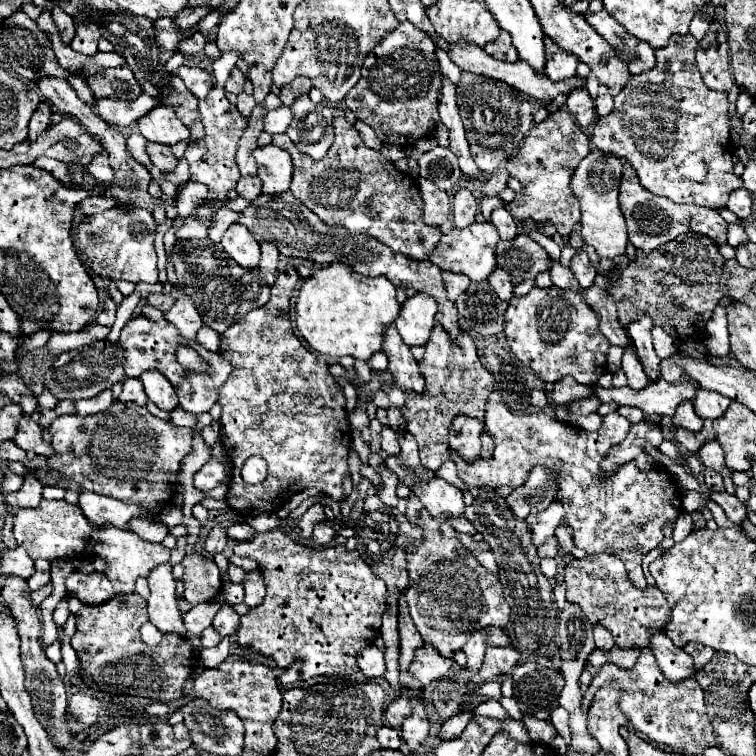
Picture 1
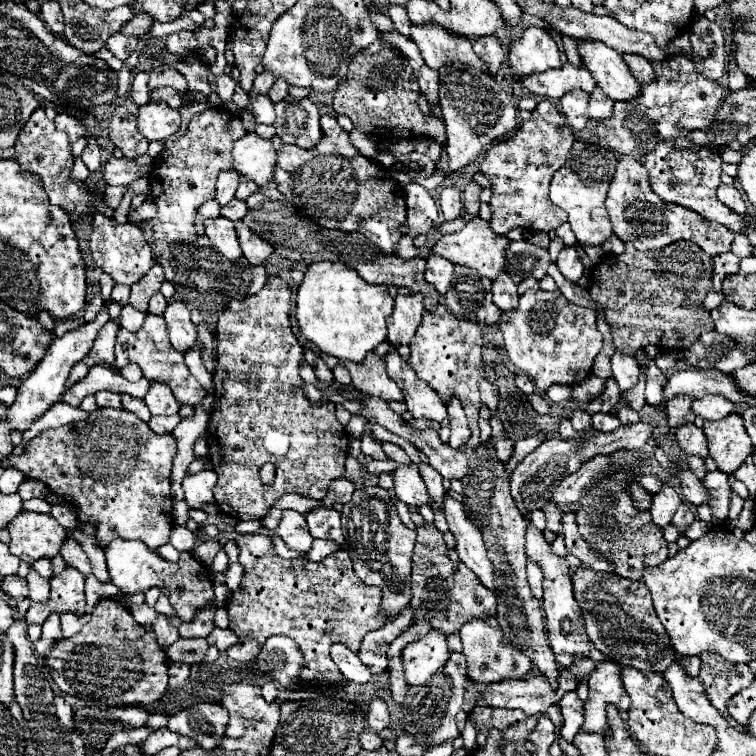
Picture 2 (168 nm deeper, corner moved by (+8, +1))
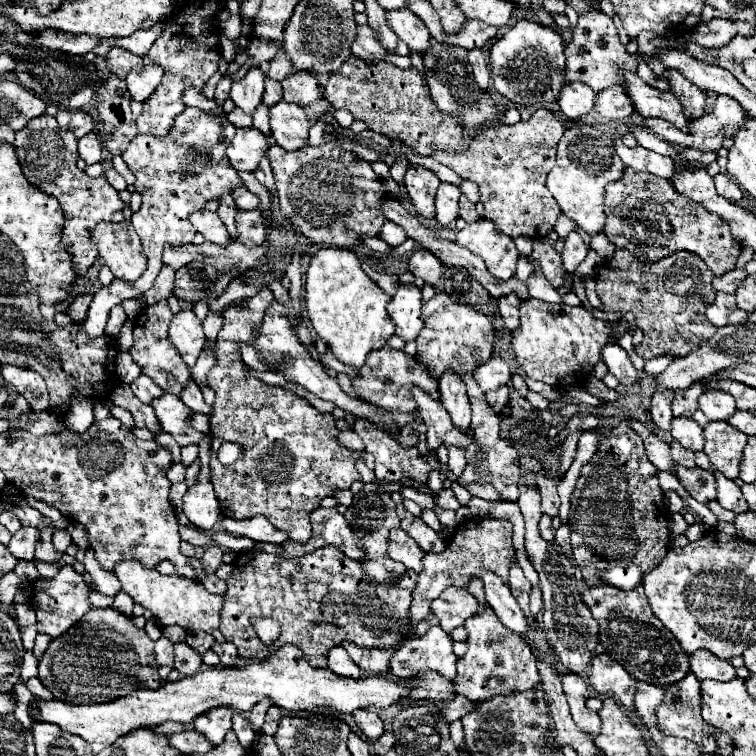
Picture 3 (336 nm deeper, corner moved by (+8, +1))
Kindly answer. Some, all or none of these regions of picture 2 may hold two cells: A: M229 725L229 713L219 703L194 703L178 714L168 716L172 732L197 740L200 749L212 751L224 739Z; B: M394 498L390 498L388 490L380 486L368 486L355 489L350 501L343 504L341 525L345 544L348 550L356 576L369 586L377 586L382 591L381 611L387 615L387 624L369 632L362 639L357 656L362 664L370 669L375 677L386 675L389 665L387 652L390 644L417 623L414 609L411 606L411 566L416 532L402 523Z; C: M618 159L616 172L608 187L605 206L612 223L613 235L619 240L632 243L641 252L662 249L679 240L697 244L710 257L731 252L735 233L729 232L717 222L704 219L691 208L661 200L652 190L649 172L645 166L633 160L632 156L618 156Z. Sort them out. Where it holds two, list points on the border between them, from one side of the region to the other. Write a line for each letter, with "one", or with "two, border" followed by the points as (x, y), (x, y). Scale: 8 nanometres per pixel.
A: one
B: two, border (410, 605), (408, 604), (393, 619), (387, 621)
C: one

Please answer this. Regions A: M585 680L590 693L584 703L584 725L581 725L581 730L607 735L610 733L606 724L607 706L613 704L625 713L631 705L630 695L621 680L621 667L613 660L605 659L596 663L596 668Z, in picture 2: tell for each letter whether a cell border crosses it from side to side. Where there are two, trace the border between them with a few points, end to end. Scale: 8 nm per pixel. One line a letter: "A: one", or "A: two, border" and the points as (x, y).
A: one

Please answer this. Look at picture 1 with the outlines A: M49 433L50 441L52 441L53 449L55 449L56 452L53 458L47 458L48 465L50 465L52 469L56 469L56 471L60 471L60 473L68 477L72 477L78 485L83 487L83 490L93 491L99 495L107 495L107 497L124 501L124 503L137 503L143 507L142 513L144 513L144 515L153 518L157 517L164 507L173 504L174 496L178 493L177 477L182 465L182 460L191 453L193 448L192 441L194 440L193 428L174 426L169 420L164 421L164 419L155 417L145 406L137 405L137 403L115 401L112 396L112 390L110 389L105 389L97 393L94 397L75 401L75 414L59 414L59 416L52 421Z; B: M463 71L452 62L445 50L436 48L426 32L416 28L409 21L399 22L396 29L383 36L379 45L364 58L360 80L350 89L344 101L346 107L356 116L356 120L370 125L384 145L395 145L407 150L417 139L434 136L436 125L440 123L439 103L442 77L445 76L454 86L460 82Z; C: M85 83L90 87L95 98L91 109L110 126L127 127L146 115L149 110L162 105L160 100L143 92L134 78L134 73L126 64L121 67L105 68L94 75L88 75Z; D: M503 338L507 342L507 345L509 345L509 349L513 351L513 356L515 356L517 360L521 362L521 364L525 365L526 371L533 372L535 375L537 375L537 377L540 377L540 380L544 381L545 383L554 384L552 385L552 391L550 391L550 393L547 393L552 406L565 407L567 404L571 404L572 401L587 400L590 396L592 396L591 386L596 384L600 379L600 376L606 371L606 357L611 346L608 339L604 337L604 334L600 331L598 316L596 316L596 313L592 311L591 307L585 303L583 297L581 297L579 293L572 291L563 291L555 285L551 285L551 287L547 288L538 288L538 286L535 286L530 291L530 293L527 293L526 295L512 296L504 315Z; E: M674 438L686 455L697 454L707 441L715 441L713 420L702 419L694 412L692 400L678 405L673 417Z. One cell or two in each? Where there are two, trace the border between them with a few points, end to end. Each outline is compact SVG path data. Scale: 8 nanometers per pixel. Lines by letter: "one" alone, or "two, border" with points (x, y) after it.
A: two, border (115, 401), (99, 412), (86, 416), (75, 414)
B: two, border (436, 48), (435, 56), (439, 63), (439, 71), (443, 75)
C: two, border (143, 92), (131, 100), (116, 97), (95, 98)
D: two, border (553, 383), (564, 376), (570, 375), (580, 383), (590, 386)
E: two, border (703, 420), (701, 428), (697, 431), (684, 428), (676, 428), (674, 430)

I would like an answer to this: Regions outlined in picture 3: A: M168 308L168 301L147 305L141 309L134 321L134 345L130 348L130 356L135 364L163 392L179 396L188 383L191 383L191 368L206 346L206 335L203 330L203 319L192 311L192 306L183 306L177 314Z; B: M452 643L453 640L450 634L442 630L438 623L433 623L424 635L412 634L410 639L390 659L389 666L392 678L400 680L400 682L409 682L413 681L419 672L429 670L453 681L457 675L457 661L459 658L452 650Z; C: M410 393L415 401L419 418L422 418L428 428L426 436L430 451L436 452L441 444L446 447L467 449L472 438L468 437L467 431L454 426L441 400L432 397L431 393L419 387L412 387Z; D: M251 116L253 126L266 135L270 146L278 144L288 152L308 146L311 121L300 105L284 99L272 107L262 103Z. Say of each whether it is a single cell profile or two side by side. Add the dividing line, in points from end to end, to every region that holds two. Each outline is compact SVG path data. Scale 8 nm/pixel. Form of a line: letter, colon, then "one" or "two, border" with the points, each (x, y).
A: two, border (172, 317), (167, 327), (167, 337), (190, 369)
B: one
C: one
D: two, border (270, 107), (268, 115), (269, 128), (276, 143)

